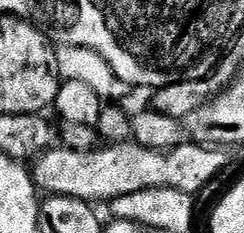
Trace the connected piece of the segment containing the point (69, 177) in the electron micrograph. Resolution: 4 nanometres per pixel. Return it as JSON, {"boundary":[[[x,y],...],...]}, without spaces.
{"boundary":[[[135,143],[108,145],[90,151],[53,147],[35,158],[30,172],[41,194],[54,197],[73,197],[79,201],[110,203],[134,191],[173,189],[199,195],[228,165],[223,148],[181,143],[168,152],[154,151]]]}

